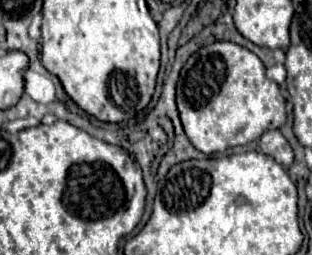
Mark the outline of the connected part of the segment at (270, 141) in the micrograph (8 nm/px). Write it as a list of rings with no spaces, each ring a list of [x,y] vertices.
[[[268,130],[260,136],[260,150],[268,156],[272,156],[280,166],[288,168],[294,160],[294,152],[286,138],[280,134],[280,130]]]

